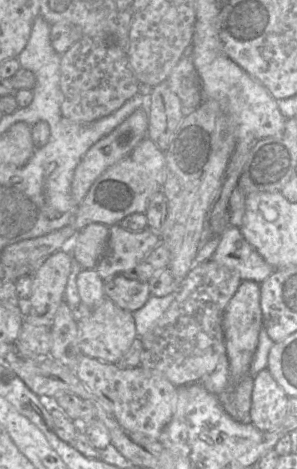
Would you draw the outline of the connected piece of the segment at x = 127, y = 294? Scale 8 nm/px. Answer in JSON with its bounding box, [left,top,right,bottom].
[103,272,151,312]

